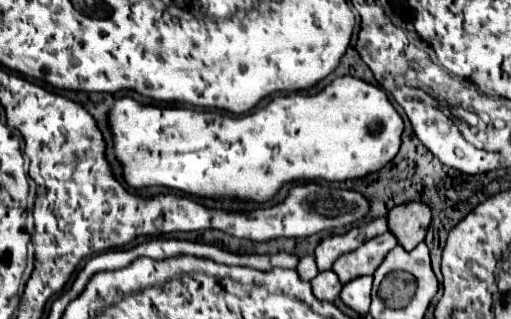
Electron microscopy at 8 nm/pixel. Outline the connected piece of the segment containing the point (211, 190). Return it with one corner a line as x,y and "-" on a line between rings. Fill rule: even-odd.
355,77
335,79
317,95
291,93
273,97
265,107
241,117
205,113
189,107
139,105
137,101
123,97
113,103
109,125
115,141
115,155
123,163
123,177
129,187
141,189
163,185
197,197
239,197
257,203
271,199
287,181
345,181
365,177
397,155
403,133
403,119
391,105
387,93

